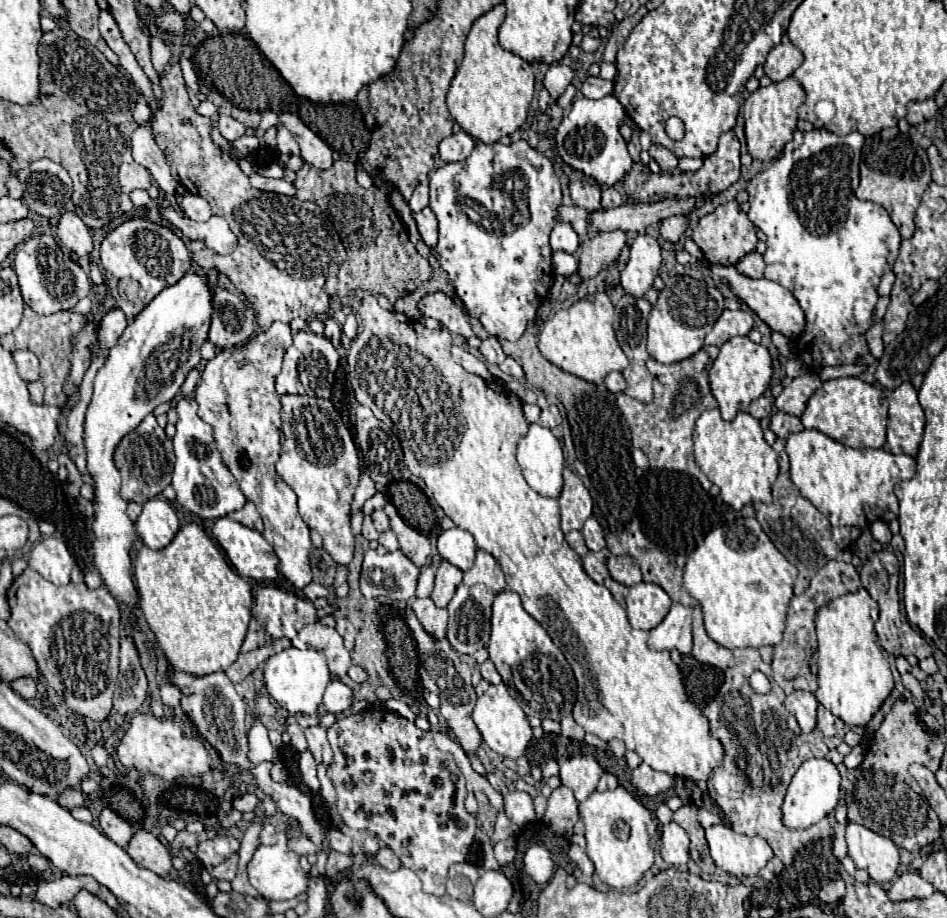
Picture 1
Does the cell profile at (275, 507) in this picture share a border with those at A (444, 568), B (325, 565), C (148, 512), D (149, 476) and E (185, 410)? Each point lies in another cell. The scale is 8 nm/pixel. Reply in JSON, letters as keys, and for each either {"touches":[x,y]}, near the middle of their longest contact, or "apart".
{"A":"apart","B":{"touches":[310,564]},"C":"apart","D":"apart","E":{"touches":[219,449]}}

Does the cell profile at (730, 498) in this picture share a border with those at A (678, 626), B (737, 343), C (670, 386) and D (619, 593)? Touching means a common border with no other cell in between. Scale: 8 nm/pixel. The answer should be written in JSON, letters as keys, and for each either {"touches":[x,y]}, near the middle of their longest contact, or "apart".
{"A":"apart","B":{"touches":[731,419]},"C":{"touches":[693,446]},"D":"apart"}

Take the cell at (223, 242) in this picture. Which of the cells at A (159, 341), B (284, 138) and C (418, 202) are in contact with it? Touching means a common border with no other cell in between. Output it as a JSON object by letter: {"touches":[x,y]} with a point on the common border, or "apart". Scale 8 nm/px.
{"A":"apart","B":"apart","C":"apart"}

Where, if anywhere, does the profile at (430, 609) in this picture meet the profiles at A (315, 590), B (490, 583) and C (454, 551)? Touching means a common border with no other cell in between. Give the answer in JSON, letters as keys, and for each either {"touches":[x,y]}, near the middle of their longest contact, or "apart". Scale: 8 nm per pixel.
{"A":"apart","B":{"touches":[447,622]},"C":"apart"}

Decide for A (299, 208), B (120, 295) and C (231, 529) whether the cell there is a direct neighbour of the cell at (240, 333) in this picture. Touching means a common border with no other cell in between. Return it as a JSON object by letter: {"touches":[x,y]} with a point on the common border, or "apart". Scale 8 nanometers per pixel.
{"A":{"touches":[255,321]},"B":"apart","C":"apart"}

